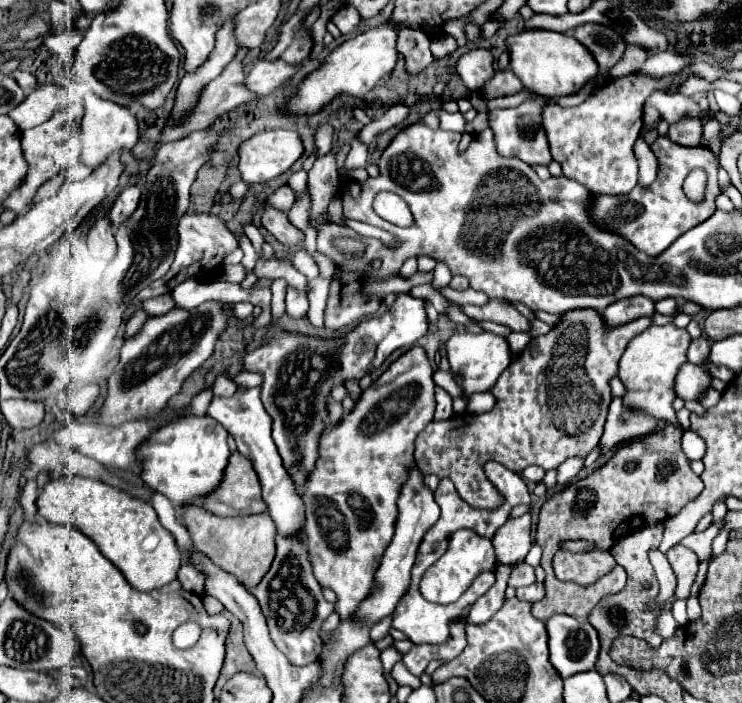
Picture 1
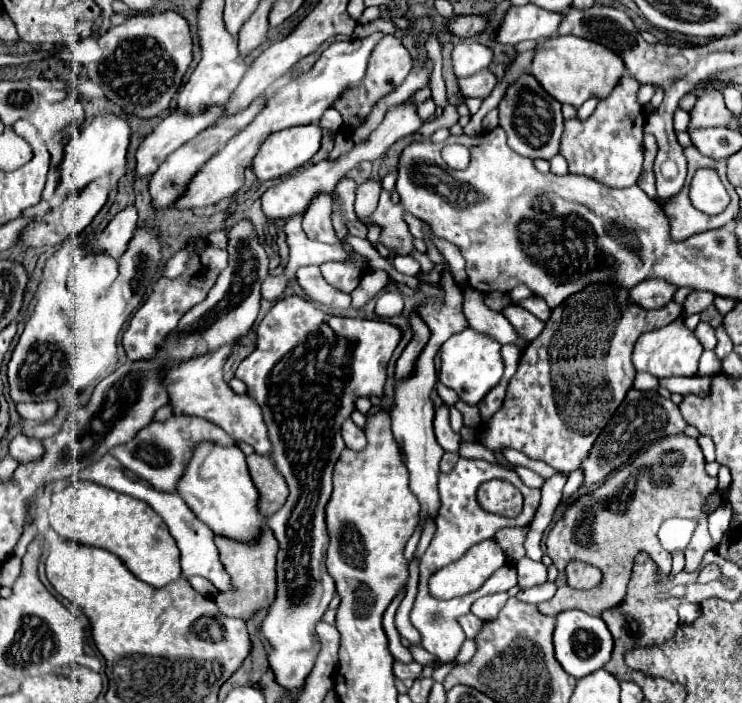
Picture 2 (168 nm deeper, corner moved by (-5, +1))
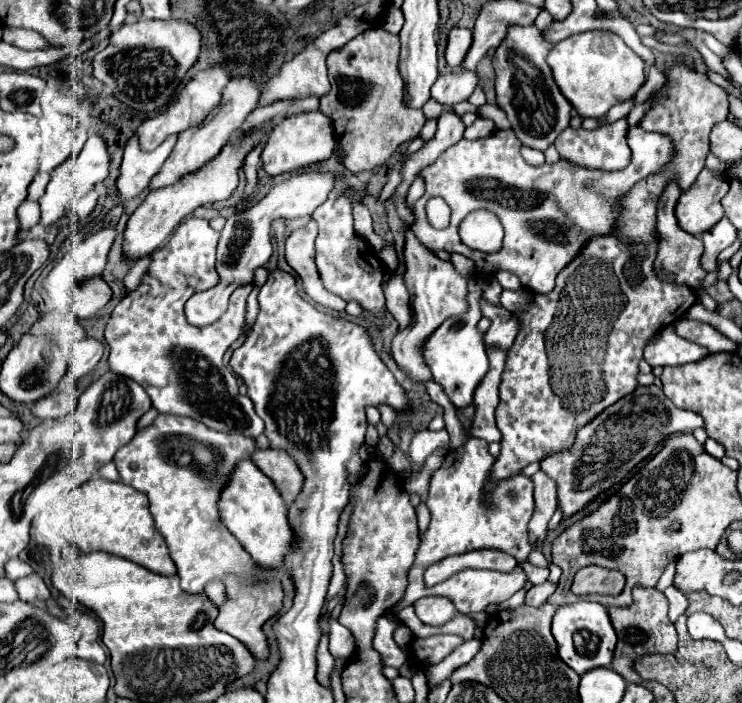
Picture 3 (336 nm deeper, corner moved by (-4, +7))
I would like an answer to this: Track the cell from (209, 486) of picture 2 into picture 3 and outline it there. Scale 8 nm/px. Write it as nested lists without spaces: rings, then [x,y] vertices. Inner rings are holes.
[[[240,461],[240,465],[232,469],[228,485],[224,485],[224,489],[220,491],[218,507],[220,521],[254,557],[254,561],[278,569],[294,539],[286,519],[286,503],[282,501],[274,483],[252,461]]]

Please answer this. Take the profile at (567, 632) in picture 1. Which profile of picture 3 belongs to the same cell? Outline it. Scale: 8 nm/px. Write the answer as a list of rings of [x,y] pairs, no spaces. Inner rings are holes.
[[[578,601],[572,605],[558,607],[554,619],[552,619],[552,635],[558,643],[558,655],[560,659],[574,669],[578,675],[596,669],[596,667],[608,667],[614,655],[616,647],[616,633],[610,623],[606,607],[598,603]]]

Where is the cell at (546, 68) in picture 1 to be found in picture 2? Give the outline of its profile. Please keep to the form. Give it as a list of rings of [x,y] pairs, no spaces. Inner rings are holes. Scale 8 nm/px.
[[[553,35],[545,43],[537,45],[537,53],[531,63],[531,73],[551,97],[555,97],[559,103],[567,103],[579,109],[591,97],[607,99],[611,91],[619,85],[625,73],[625,63],[617,51],[603,47],[601,43],[575,35]]]

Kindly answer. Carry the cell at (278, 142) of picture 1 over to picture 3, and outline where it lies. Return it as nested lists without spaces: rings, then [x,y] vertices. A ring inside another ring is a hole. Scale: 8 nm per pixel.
[[[312,111],[312,113],[300,113],[300,115],[292,115],[286,117],[284,121],[280,121],[272,133],[270,139],[264,145],[262,151],[262,169],[268,175],[280,175],[286,171],[296,171],[300,167],[324,161],[332,155],[334,151],[334,127],[332,127],[332,119],[328,121],[328,117],[320,111]]]

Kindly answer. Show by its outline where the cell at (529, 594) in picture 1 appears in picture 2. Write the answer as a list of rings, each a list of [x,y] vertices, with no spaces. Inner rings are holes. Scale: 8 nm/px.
[[[547,581],[547,583],[543,583],[543,585],[537,585],[537,587],[531,587],[531,589],[521,589],[521,591],[517,593],[517,599],[523,601],[523,603],[533,603],[533,605],[537,605],[537,603],[549,601],[549,599],[555,595],[555,591],[557,591],[555,583]]]

